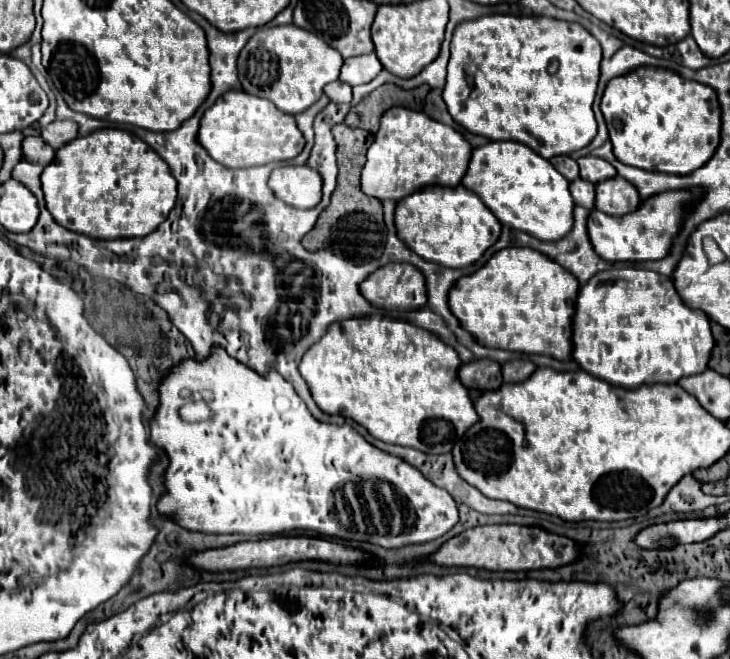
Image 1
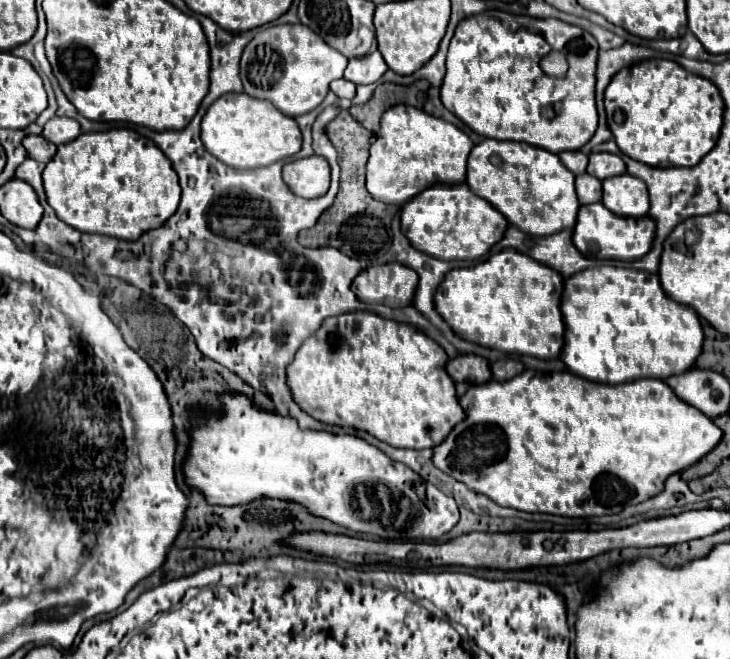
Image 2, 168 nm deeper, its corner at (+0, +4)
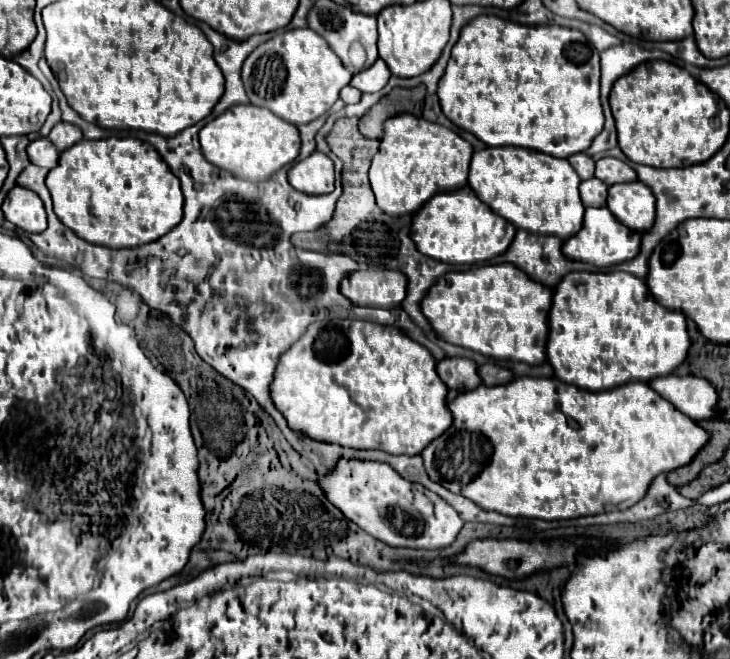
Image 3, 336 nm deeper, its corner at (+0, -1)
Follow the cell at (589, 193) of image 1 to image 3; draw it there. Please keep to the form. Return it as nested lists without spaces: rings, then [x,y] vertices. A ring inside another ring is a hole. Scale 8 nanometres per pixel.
[[[589,178],[589,180],[583,180],[581,186],[581,200],[585,206],[605,206],[607,202],[607,184],[597,180],[597,178]]]

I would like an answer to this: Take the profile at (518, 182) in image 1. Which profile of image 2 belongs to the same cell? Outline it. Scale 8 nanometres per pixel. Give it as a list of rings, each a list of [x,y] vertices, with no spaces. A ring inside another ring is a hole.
[[[485,139],[473,147],[467,161],[467,185],[471,191],[495,205],[511,225],[529,235],[553,235],[575,225],[579,199],[573,181],[575,175],[561,165],[555,153],[521,141]]]

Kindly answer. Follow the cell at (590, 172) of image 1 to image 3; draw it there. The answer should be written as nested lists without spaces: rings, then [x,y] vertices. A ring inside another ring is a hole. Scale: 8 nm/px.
[[[601,158],[597,162],[595,176],[599,180],[603,180],[607,186],[637,180],[637,172],[629,164],[625,164],[623,160],[617,160],[617,158]]]

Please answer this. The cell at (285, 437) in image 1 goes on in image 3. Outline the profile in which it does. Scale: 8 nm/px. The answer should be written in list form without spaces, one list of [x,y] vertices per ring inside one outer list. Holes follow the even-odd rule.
[[[341,460],[341,468],[337,468],[333,476],[325,476],[321,484],[325,484],[329,500],[333,500],[333,504],[337,504],[337,508],[341,508],[349,520],[361,524],[365,532],[389,546],[439,550],[453,544],[459,530],[463,528],[463,520],[457,516],[457,512],[439,496],[433,496],[435,518],[423,518],[413,506],[413,484],[401,480],[401,476],[397,476],[389,464]]]

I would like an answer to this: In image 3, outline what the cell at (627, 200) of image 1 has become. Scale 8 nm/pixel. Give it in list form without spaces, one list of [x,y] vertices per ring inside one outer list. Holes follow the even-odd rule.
[[[641,182],[613,184],[609,188],[607,208],[621,220],[621,224],[645,232],[655,222],[655,196],[649,186]]]

